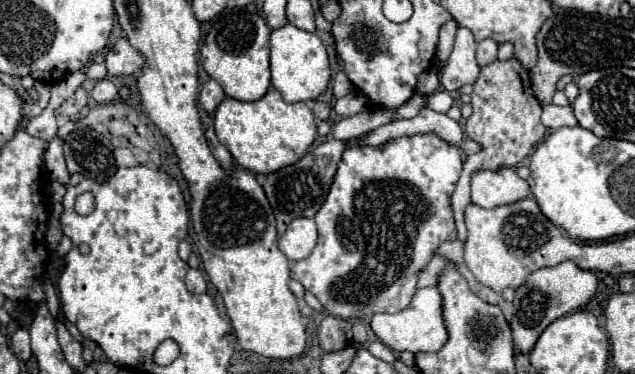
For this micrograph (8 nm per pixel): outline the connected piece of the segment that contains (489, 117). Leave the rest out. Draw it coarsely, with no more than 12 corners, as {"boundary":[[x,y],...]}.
{"boundary":[[496,60],[474,82],[452,194],[458,238],[470,174],[516,166],[546,136],[530,74]]}

